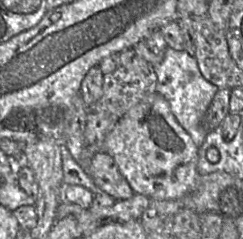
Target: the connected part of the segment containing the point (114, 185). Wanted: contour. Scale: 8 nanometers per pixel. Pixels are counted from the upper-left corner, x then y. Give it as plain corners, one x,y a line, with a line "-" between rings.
105,152
94,155
89,167
89,175
95,185
117,201
132,198
134,192
118,170
113,157

